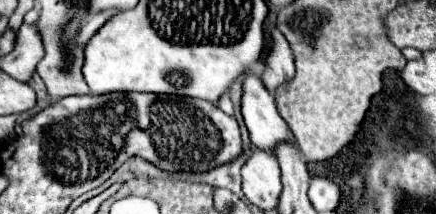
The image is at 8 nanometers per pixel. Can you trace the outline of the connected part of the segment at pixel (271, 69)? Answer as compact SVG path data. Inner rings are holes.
M273 26L271 28L271 50L263 60L263 74L261 80L269 92L273 92L279 84L287 82L295 74L295 62L293 62L293 50L289 42L285 42L285 36Z

